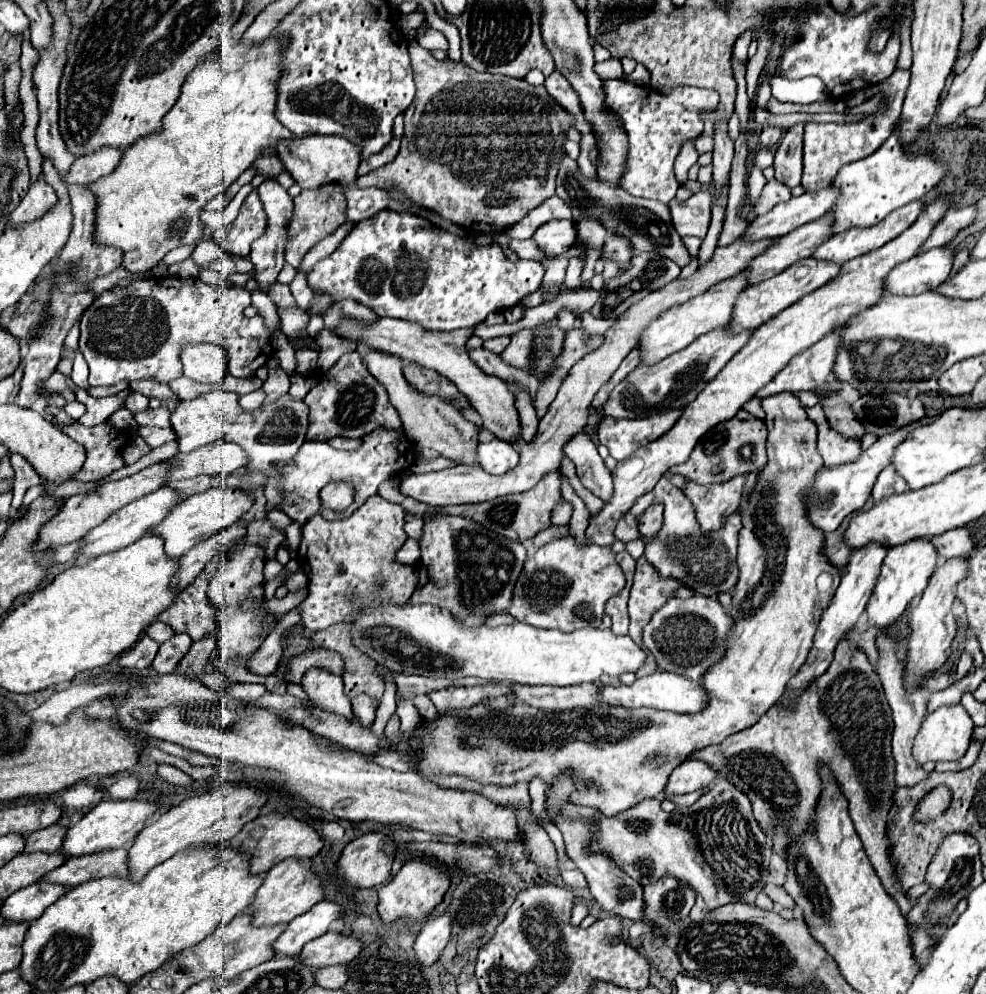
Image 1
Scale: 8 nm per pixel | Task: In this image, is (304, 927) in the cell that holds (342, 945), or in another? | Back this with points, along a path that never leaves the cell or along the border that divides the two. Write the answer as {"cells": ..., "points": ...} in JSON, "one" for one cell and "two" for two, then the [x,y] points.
{"cells":"two","points":[[296,957],[310,940],[319,938],[329,931]]}

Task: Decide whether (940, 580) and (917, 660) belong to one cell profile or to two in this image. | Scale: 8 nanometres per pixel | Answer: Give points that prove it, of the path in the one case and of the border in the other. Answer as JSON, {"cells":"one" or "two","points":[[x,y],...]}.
{"cells":"one","points":[[926,623]]}

